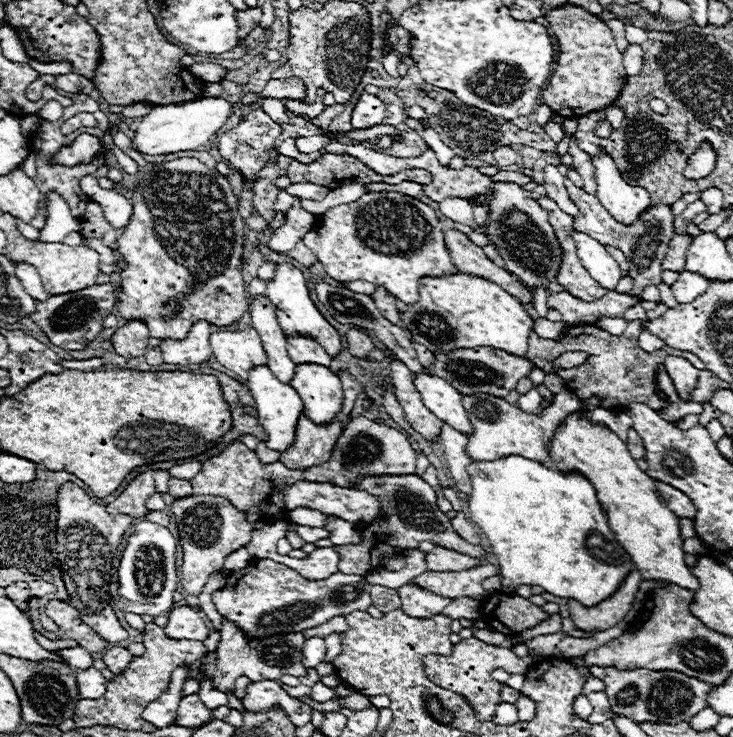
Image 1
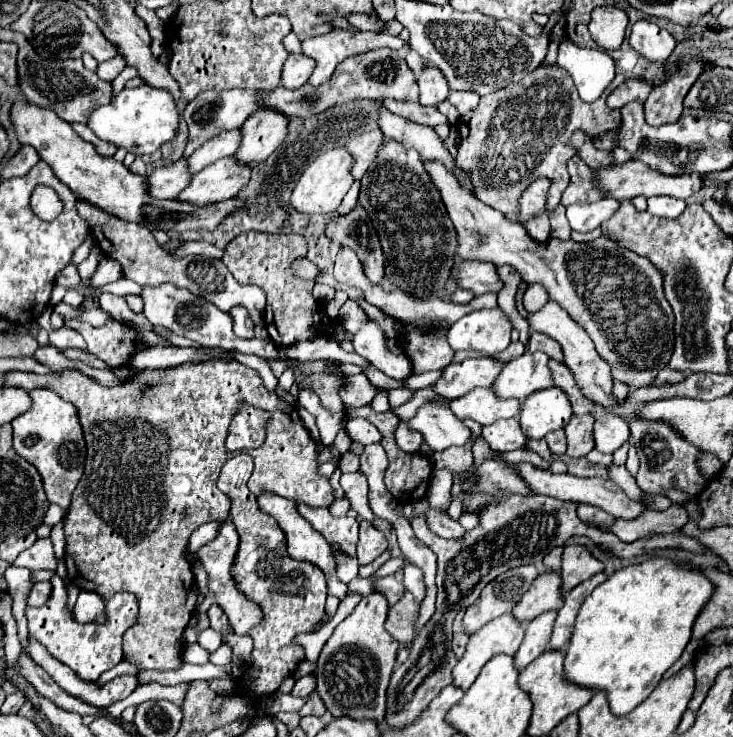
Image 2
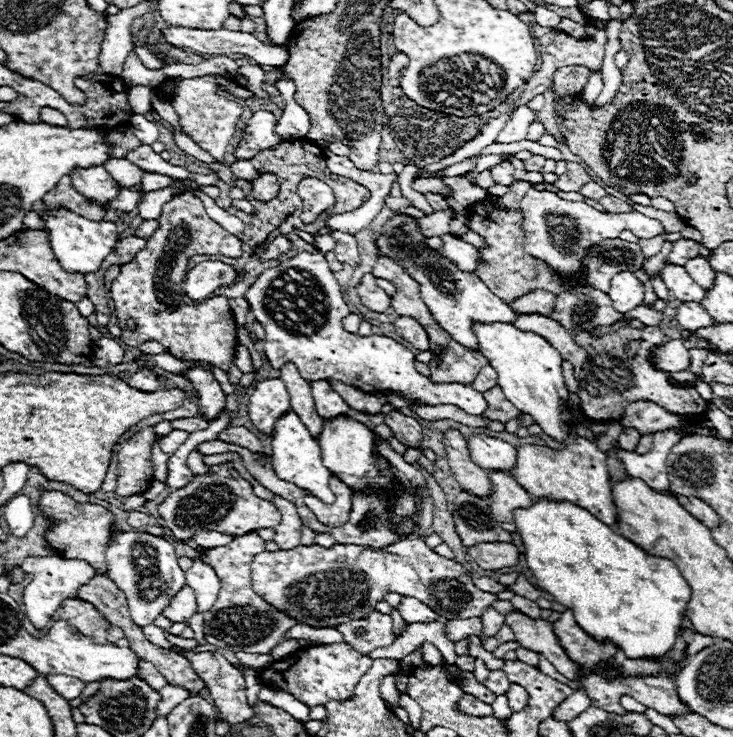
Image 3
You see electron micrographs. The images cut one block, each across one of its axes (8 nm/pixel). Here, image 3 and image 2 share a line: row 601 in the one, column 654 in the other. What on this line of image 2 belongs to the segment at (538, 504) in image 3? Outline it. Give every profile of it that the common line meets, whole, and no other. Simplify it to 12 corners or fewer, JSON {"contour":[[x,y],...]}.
{"contour":[[652,556],[578,612],[566,680],[628,714],[682,656],[714,584]]}

